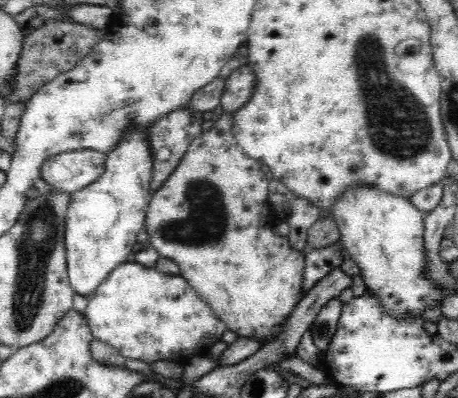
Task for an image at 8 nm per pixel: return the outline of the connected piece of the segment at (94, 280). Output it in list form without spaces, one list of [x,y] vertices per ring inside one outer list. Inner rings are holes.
[[[139,128],[127,132],[124,140],[119,142],[106,154],[105,169],[102,176],[92,184],[84,186],[81,191],[74,191],[69,195],[67,211],[65,211],[65,230],[63,245],[65,246],[65,263],[69,283],[74,293],[86,298],[95,291],[105,277],[119,264],[127,263],[133,245],[137,243],[138,233],[145,228],[146,209],[148,208],[151,192],[151,152],[149,142],[145,140],[148,128]]]

